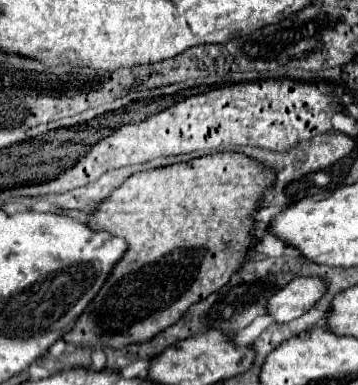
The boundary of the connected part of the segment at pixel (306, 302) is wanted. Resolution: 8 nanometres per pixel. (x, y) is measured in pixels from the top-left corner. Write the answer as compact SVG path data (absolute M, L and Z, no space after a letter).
M297 277L297 279L293 279L289 285L285 285L281 291L277 291L277 293L269 299L267 313L271 313L277 323L293 321L293 319L301 317L303 313L307 313L307 309L311 309L325 293L327 293L327 283L323 283L323 279L315 279L315 277Z

